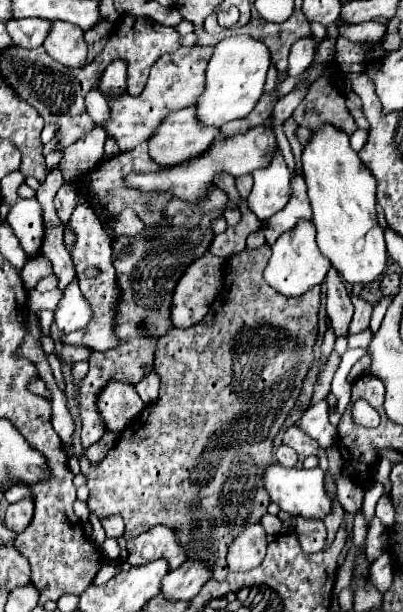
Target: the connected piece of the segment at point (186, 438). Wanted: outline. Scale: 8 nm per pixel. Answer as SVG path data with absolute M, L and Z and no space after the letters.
M264 244L262 248L246 248L238 258L230 258L226 262L226 276L224 276L224 286L218 292L218 296L214 298L214 302L210 304L208 314L204 316L204 320L196 326L190 328L170 328L164 336L158 338L156 344L156 354L154 354L154 368L160 374L160 396L156 402L148 404L142 414L138 414L138 418L134 418L126 430L118 436L114 448L108 452L108 456L100 462L100 464L90 464L86 458L80 460L80 468L82 472L88 476L88 488L90 488L90 496L88 496L88 510L92 514L96 514L100 520L112 516L112 514L120 514L126 522L126 538L138 536L144 530L156 526L156 524L166 524L170 528L178 530L178 540L184 546L184 550L188 552L188 546L206 546L204 548L204 558L210 560L214 564L214 580L224 580L228 574L228 564L226 564L226 550L228 546L234 542L234 538L246 530L246 526L258 524L262 520L262 516L266 514L266 508L270 504L270 496L266 494L266 490L262 488L262 472L264 468L272 462L272 442L278 434L278 430L282 428L288 412L292 410L292 406L296 404L296 398L300 394L300 386L302 380L306 376L306 372L310 370L312 364L312 346L318 334L318 308L320 308L320 286L314 286L314 290L308 290L306 294L298 296L298 298L290 298L284 294L278 294L276 290L272 290L272 286L268 286L268 282L264 280L264 268L266 262L270 258L270 246Z

